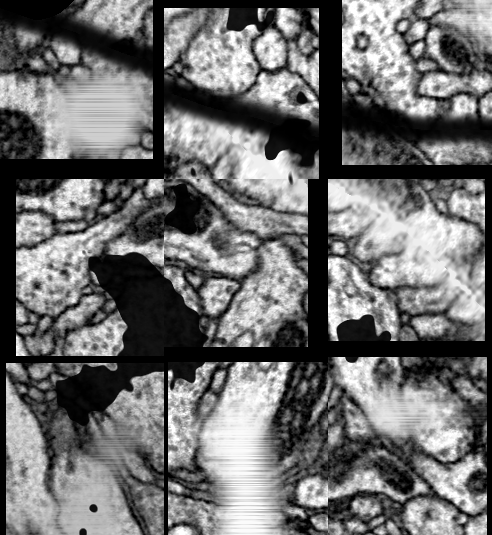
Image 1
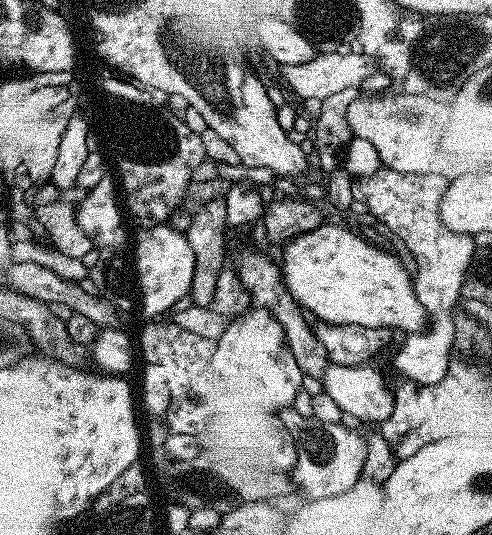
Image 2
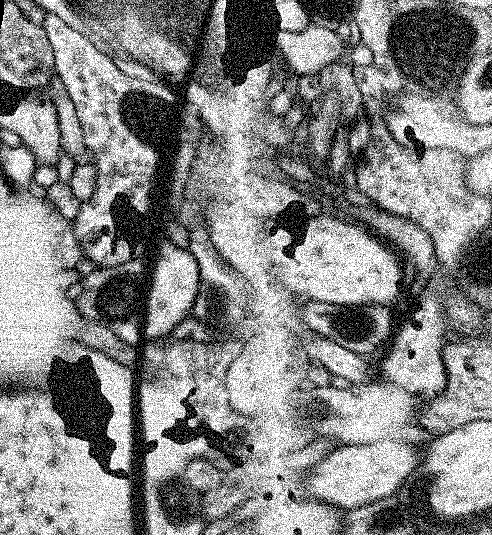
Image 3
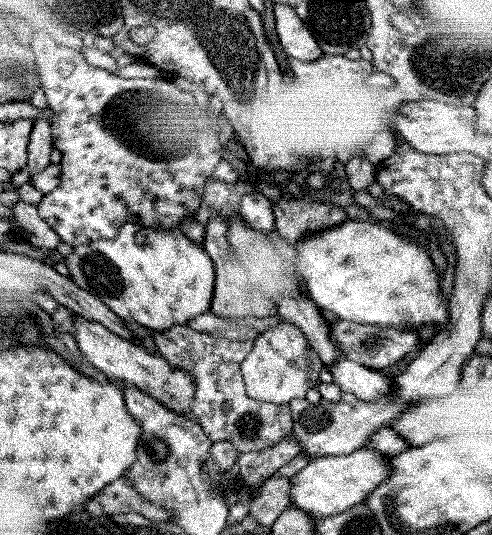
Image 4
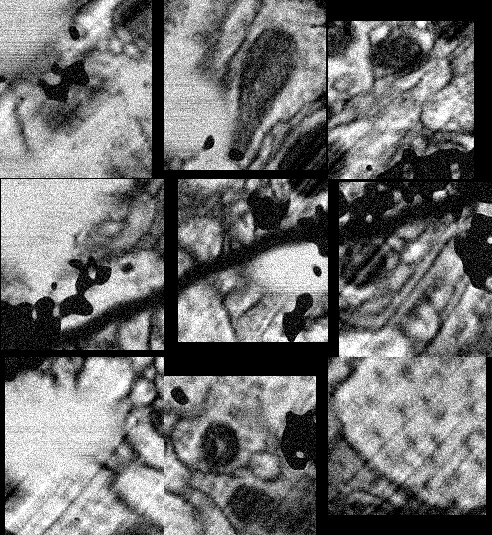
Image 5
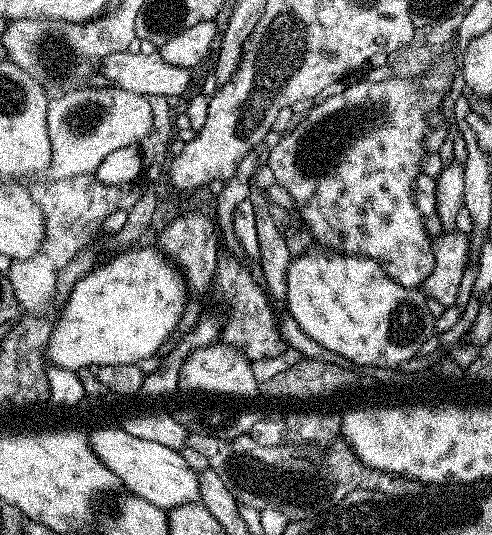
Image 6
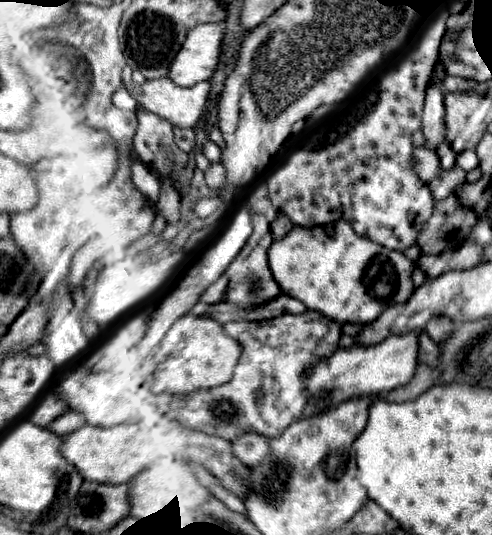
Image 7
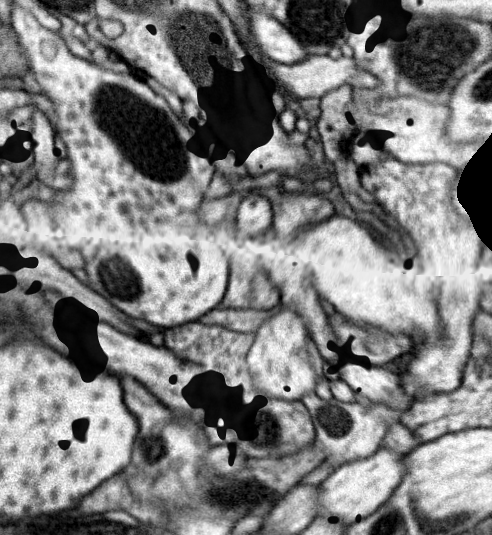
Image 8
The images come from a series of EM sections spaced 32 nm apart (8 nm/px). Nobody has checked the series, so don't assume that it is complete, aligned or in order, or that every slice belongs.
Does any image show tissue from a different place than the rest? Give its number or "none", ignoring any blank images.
1

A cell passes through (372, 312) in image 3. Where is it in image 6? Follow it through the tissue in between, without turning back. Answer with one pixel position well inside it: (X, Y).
(123, 380)

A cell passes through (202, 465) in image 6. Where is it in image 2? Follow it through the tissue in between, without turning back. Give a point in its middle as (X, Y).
(283, 505)

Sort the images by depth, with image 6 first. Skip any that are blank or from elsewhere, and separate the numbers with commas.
6, 5, 2, 8, 4, 7, 3

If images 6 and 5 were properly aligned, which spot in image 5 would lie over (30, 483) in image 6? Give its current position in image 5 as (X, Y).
(59, 532)

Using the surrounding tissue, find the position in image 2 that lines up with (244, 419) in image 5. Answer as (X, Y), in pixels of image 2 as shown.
(191, 405)

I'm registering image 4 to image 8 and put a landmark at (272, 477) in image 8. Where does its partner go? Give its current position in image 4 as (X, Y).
(251, 471)

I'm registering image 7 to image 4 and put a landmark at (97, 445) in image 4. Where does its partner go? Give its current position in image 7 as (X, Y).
(390, 465)

